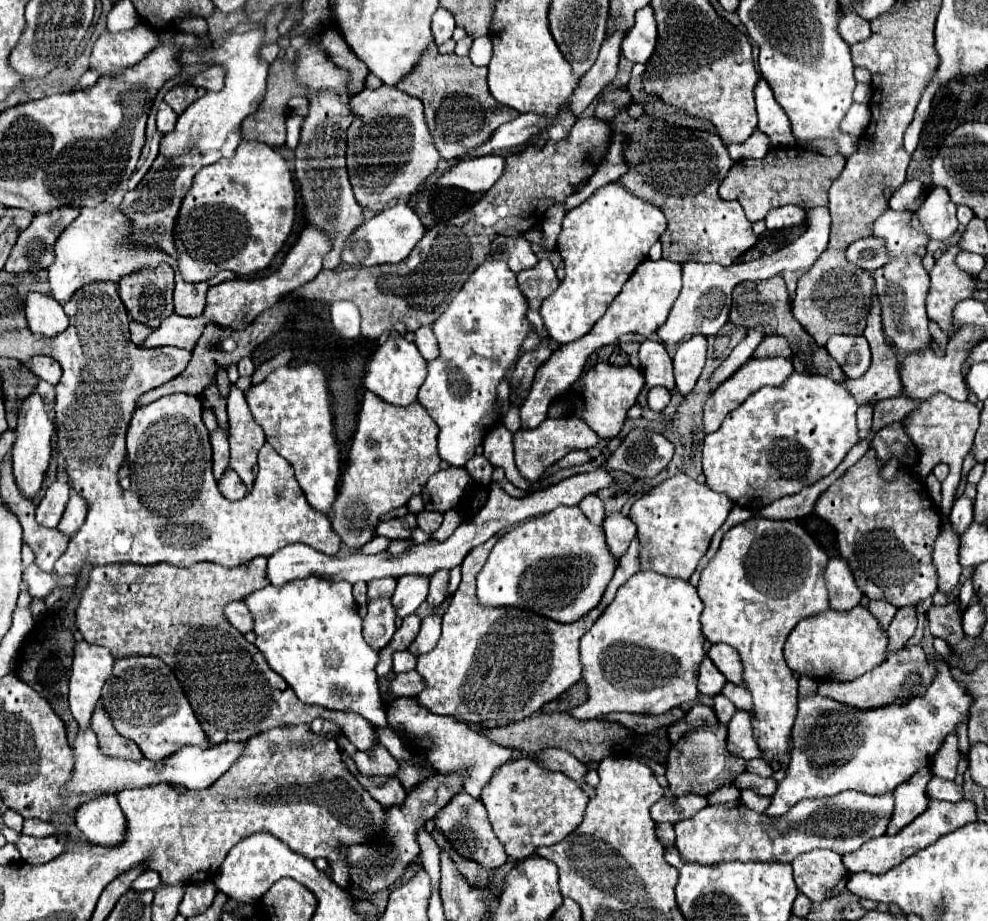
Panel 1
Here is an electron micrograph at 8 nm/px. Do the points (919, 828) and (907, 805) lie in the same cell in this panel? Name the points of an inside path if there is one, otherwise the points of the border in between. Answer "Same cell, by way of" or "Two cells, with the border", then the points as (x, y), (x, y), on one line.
Two cells, with the border (886, 834), (891, 836), (897, 835), (902, 829), (905, 829), (912, 823), (914, 819), (925, 813), (926, 809), (928, 809), (929, 799)

